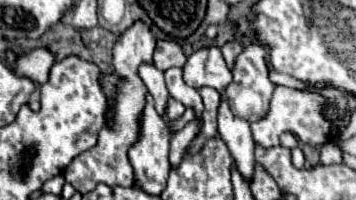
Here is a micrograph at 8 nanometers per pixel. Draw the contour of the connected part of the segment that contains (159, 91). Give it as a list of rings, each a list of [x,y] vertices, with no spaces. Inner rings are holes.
[[[143,63],[139,67],[139,77],[145,83],[145,87],[149,89],[151,97],[155,99],[157,113],[163,117],[165,115],[165,103],[169,99],[169,91],[165,87],[165,75],[163,75],[163,71],[159,71],[153,63]]]

